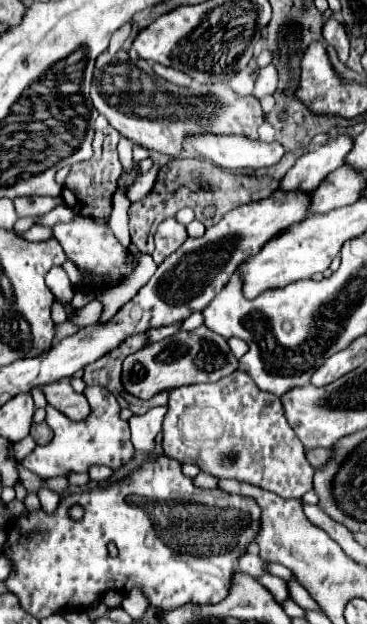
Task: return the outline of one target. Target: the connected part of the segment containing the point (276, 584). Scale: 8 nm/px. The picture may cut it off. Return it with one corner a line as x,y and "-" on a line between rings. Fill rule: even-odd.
264,574
264,576
260,578
260,584
264,584
264,586
272,592
272,596
274,596
278,602
286,602
286,600
290,600
288,584
286,584
282,578
272,576
272,574

